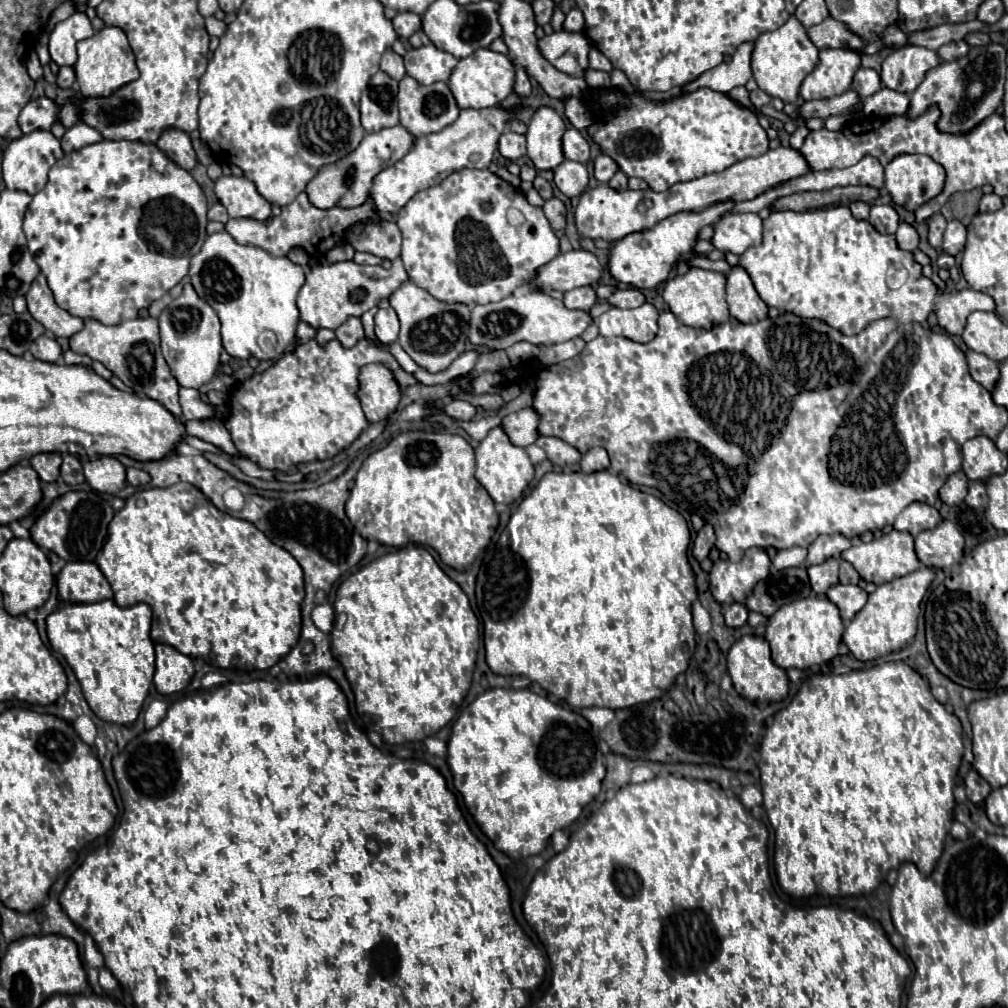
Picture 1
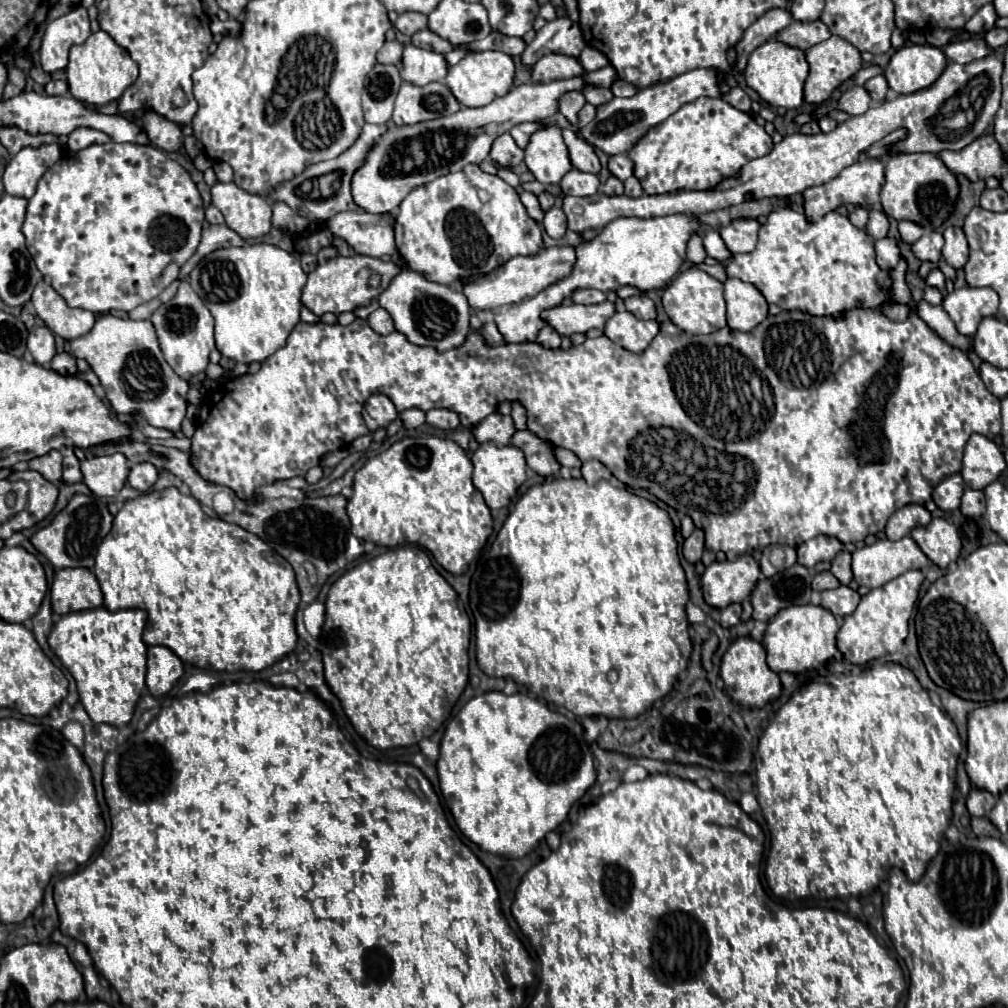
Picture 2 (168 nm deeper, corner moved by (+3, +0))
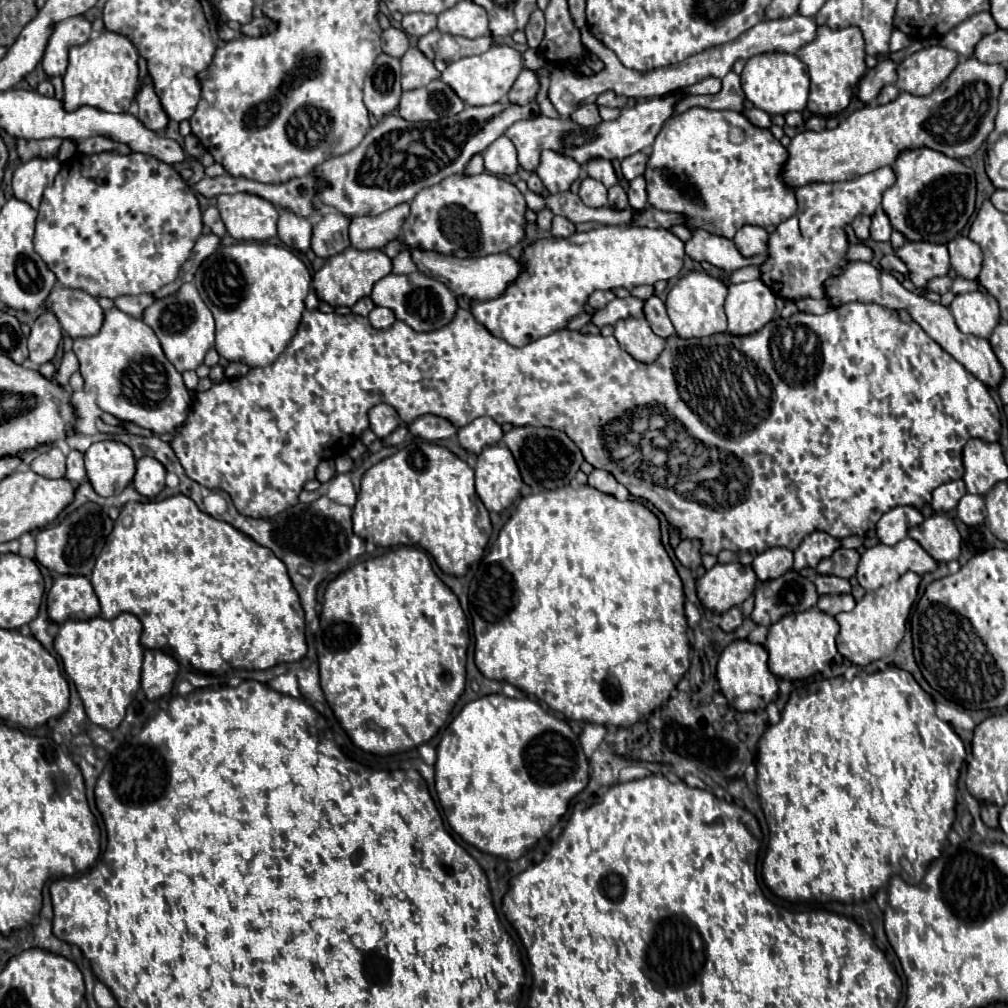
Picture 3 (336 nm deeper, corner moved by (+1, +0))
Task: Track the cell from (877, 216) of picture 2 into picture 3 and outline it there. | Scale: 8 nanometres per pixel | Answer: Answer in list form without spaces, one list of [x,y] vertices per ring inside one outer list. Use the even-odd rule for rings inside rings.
[[[883,209],[875,211],[873,223],[871,223],[871,239],[873,239],[873,241],[889,241],[891,231],[893,231],[893,227],[891,227],[885,211],[883,211]]]

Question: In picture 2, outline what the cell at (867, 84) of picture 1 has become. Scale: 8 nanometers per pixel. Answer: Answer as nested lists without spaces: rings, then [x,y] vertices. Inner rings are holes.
[[[875,75],[873,79],[869,79],[865,83],[865,89],[869,91],[869,95],[873,99],[873,105],[879,105],[885,99],[885,93],[887,93],[889,85],[887,85],[887,81],[885,81],[883,75]]]

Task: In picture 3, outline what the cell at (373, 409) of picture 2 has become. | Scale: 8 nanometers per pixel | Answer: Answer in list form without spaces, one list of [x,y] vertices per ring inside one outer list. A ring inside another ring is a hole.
[[[375,405],[369,411],[369,427],[377,437],[387,437],[389,433],[393,433],[397,427],[401,425],[401,419],[397,415],[397,411],[391,405]]]

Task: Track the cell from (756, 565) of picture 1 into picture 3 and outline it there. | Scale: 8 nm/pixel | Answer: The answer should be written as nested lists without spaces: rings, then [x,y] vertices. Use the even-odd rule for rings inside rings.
[[[717,563],[701,579],[697,579],[697,597],[701,605],[713,613],[739,607],[755,589],[757,577],[751,565]]]

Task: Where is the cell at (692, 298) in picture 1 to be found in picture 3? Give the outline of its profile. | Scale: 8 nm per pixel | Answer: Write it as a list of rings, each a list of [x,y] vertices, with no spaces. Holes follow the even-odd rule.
[[[693,271],[681,277],[673,285],[665,301],[667,315],[673,321],[677,335],[681,339],[693,339],[693,337],[709,337],[713,333],[725,333],[727,331],[727,317],[723,311],[725,297],[727,297],[727,285],[707,273]]]

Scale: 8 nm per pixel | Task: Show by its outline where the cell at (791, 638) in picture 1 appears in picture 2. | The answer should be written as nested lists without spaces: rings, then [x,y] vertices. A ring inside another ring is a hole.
[[[809,603],[809,605],[785,607],[767,623],[767,631],[763,637],[763,647],[767,651],[767,663],[777,673],[781,671],[801,673],[801,671],[815,669],[835,655],[837,631],[839,631],[839,625],[837,625],[835,615],[821,605]]]

